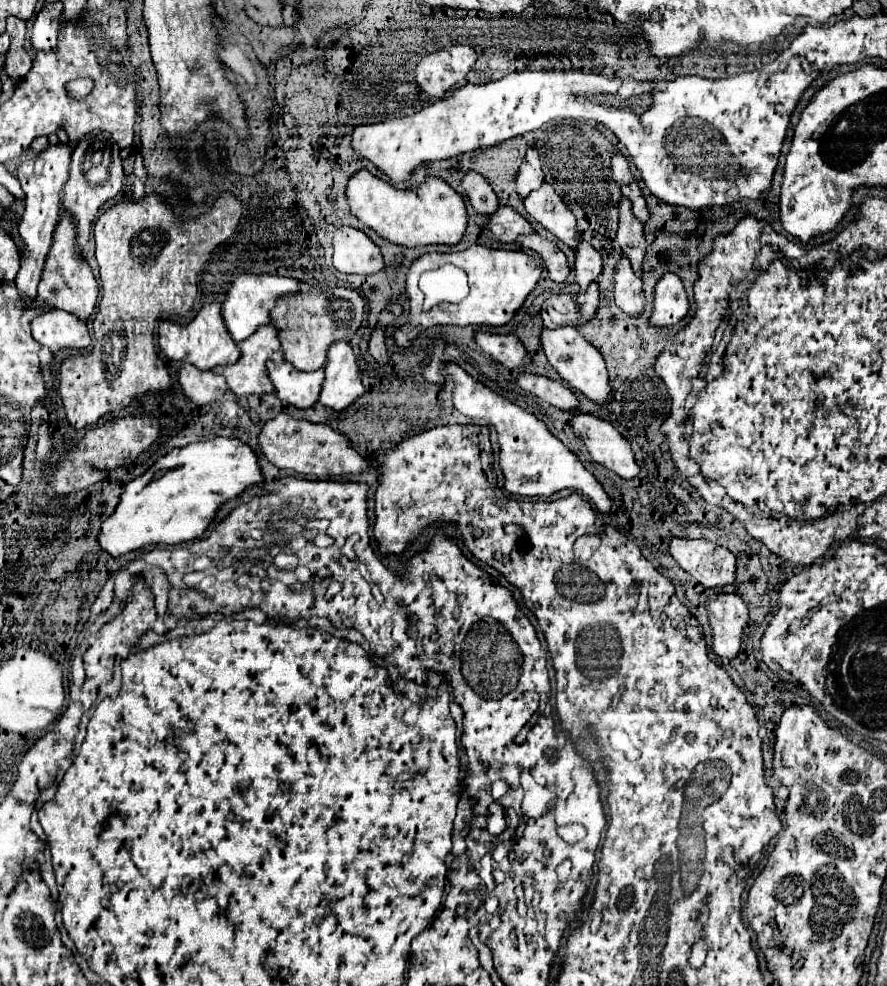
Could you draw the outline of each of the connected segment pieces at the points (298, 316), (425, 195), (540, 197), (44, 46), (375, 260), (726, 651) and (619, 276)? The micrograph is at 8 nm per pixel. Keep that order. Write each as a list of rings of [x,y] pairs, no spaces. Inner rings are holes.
[[[302,285],[302,291],[282,295],[272,309],[272,325],[278,329],[278,339],[286,361],[300,371],[316,371],[326,361],[326,351],[332,341],[352,337],[364,323],[364,299],[358,291],[328,285]]]
[[[368,169],[356,171],[346,187],[352,213],[382,239],[404,247],[444,243],[456,245],[466,229],[466,205],[462,197],[438,177],[426,177],[416,189],[396,189],[388,181],[372,175]]]
[[[548,183],[532,191],[524,199],[524,207],[526,207],[526,213],[534,217],[542,227],[546,227],[556,239],[576,249],[576,241],[578,241],[576,239],[576,219],[566,209],[560,195],[556,195],[556,191]]]
[[[58,1],[56,5],[42,7],[42,11],[36,15],[30,43],[32,51],[50,51],[58,43],[58,17],[62,13],[62,3]]]
[[[338,227],[332,239],[334,267],[342,273],[372,275],[384,269],[384,259],[378,249],[360,229]]]
[[[714,593],[708,597],[708,621],[712,629],[712,651],[722,659],[734,659],[742,629],[748,623],[748,607],[738,593]]]
[[[622,257],[614,269],[614,301],[628,315],[640,315],[644,311],[644,293],[640,277],[630,269],[628,257]]]

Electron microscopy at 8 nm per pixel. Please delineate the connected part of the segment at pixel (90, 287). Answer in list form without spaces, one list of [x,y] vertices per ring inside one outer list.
[[[62,211],[62,217],[56,225],[56,235],[52,237],[50,253],[46,257],[46,263],[44,263],[44,271],[42,271],[42,279],[38,285],[38,297],[34,301],[34,307],[44,305],[44,303],[52,303],[56,309],[64,309],[64,311],[70,311],[82,319],[88,319],[90,313],[94,311],[96,299],[98,299],[98,281],[92,273],[92,267],[88,265],[88,261],[84,257],[76,259],[76,227],[72,227],[72,215],[64,215],[64,211]]]

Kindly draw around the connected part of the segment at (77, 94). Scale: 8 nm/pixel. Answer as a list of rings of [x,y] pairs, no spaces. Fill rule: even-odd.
[[[76,79],[68,83],[68,95],[72,95],[72,99],[84,99],[88,91],[92,91],[92,79]]]

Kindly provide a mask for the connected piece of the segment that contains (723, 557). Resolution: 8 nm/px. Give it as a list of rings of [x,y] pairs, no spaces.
[[[670,539],[670,555],[704,587],[724,587],[736,577],[736,557],[706,539]]]

